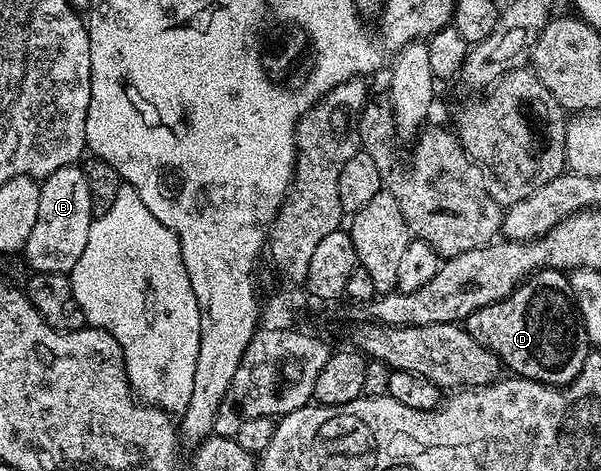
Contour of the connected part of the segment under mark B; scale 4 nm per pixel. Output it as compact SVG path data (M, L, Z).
M75 163L65 165L56 171L52 171L41 182L39 187L40 207L36 216L36 223L33 224L32 235L28 235L28 243L24 250L26 264L36 273L64 273L70 274L80 260L84 252L84 243L88 243L88 231L90 222L96 214L92 207L92 195L88 195L88 179L84 179L82 165Z

